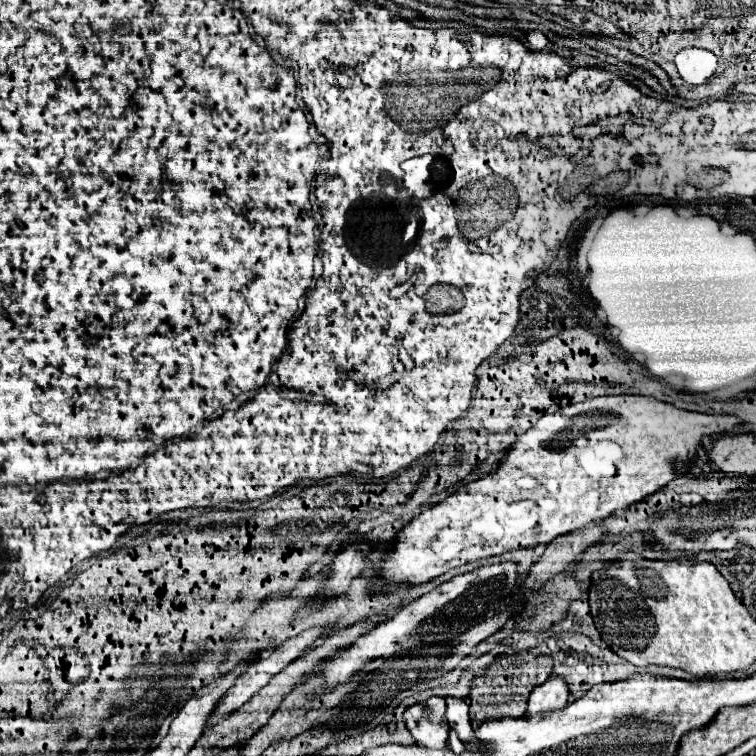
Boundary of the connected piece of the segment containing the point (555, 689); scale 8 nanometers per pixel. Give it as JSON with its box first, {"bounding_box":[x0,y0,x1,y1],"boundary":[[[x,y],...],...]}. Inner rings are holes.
{"bounding_box":[526,676,568,716],"boundary":[[[552,676],[544,684],[540,684],[532,690],[532,694],[528,698],[526,714],[536,716],[542,712],[564,708],[564,704],[568,704],[568,684],[562,678]]]}

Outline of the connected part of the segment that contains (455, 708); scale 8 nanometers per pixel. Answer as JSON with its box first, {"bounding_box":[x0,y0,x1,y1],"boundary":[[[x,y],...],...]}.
{"bounding_box":[446,698,472,744],"boundary":[[[446,698],[446,718],[450,728],[458,734],[464,744],[472,744],[472,724],[468,716],[468,704],[460,698]]]}

